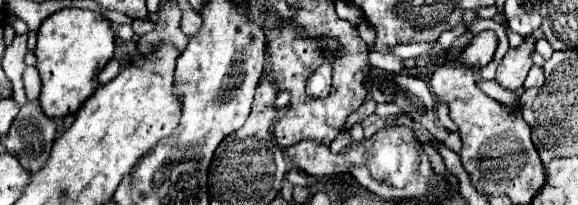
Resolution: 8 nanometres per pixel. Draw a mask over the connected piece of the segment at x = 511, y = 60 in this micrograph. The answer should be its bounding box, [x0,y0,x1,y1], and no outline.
[496,36,534,90]

